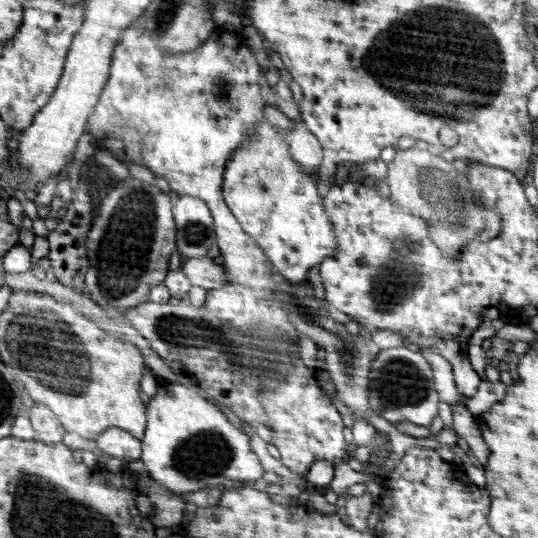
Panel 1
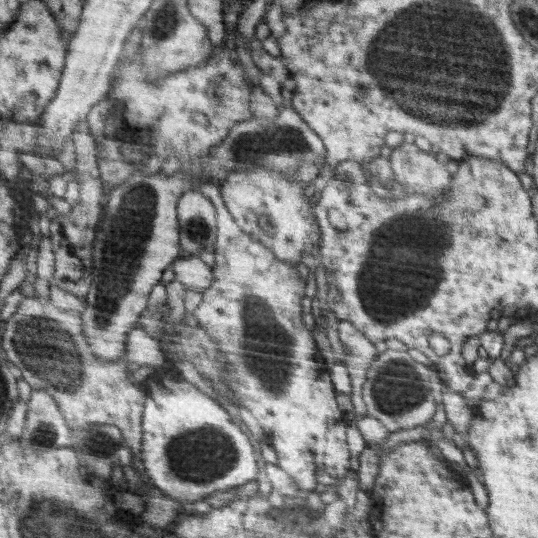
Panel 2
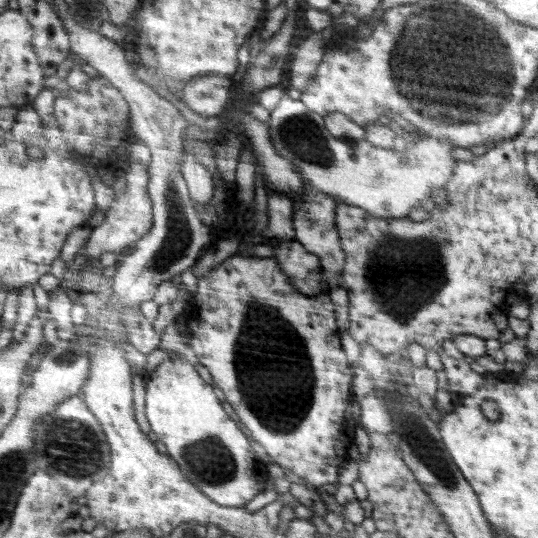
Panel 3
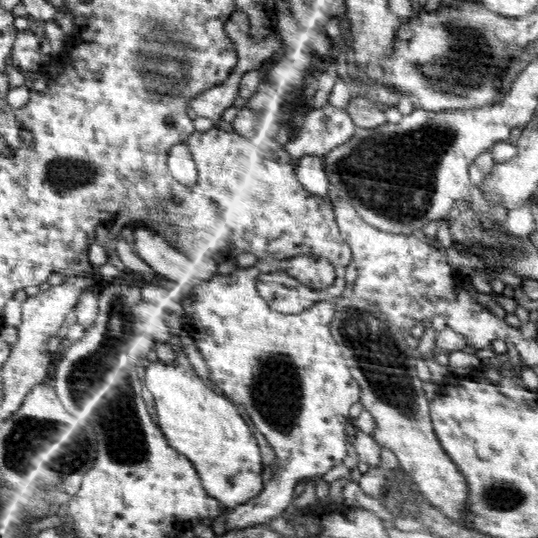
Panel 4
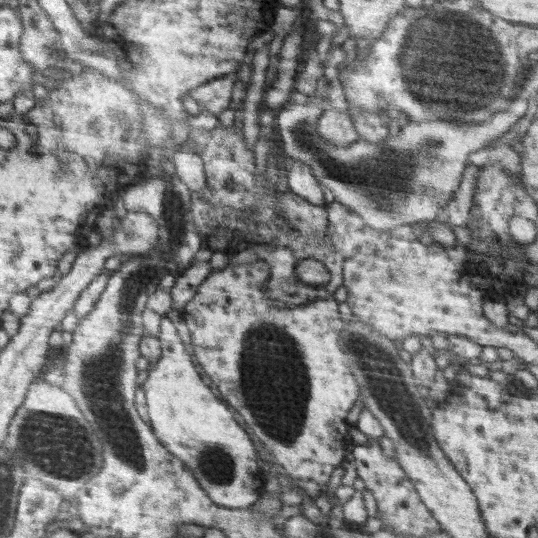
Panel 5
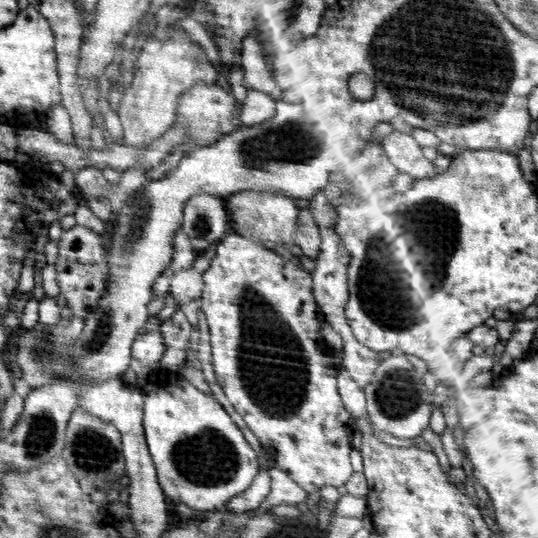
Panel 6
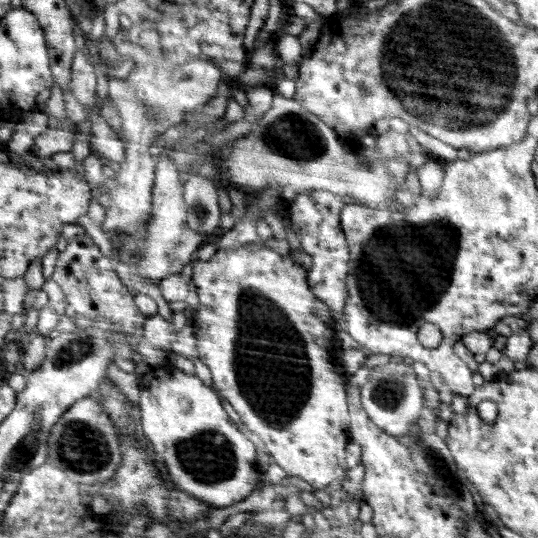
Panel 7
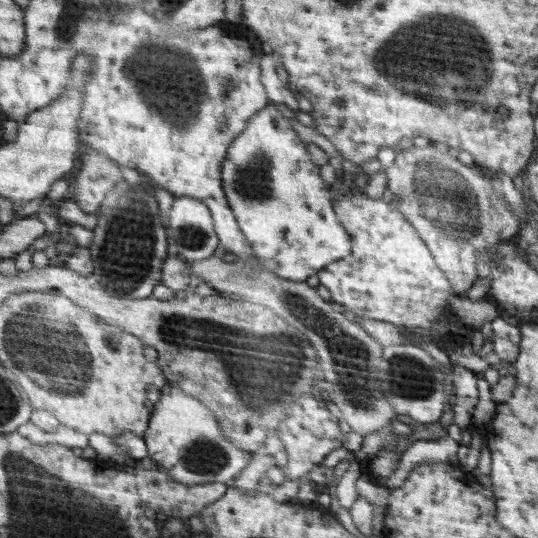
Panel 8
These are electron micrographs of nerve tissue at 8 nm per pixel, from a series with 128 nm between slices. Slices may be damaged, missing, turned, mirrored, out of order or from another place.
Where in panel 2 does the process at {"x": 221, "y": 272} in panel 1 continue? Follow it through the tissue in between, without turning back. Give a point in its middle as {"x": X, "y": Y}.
{"x": 193, "y": 273}

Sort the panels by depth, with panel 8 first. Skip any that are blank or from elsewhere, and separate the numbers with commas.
8, 1, 2, 6, 7, 3, 5, 4

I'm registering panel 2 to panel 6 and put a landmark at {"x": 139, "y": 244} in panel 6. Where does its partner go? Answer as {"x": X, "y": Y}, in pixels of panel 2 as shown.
{"x": 136, "y": 239}

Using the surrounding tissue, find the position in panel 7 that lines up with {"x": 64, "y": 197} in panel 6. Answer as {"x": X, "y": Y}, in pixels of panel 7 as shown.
{"x": 61, "y": 192}

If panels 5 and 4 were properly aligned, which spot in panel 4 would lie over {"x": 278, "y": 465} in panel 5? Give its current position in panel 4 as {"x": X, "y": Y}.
{"x": 281, "y": 459}

